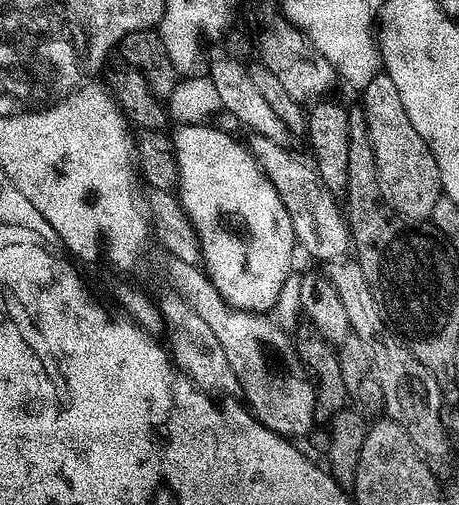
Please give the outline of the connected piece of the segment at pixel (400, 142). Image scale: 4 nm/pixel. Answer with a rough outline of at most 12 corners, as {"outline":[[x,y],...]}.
{"outline":[[391,77],[361,88],[384,204],[430,220],[437,161]]}

